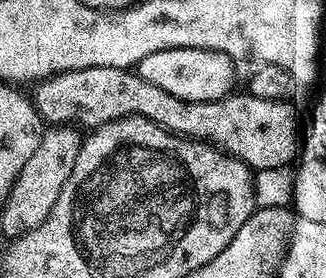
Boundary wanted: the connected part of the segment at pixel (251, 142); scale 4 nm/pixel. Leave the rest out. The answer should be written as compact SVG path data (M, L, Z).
M89 68L88 70L72 70L62 72L58 76L50 76L33 85L32 99L34 108L43 121L50 126L77 126L79 129L95 130L105 124L124 120L129 116L143 116L166 132L187 140L208 144L218 151L234 156L244 162L251 170L263 168L283 168L295 163L294 155L300 152L300 124L294 121L294 108L286 100L269 100L256 98L249 94L231 94L219 100L208 102L188 102L144 82L137 71L129 68Z

